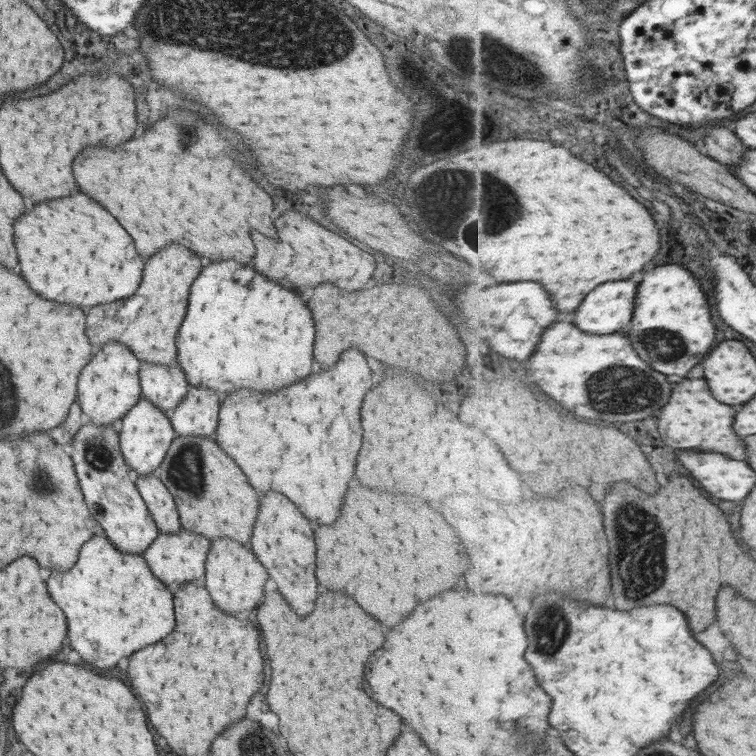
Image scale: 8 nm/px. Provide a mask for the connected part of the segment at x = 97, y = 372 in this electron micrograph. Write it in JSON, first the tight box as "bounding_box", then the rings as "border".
{"bounding_box":[78,344,141,426],"border":[[[108,344],[92,356],[78,382],[78,404],[82,412],[98,426],[119,426],[120,420],[141,399],[140,361],[125,344]]]}

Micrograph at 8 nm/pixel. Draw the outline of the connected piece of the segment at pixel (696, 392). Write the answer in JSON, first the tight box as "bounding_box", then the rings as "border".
{"bounding_box":[659,378,748,460],"border":[[[704,378],[684,380],[682,384],[678,384],[678,392],[674,392],[674,400],[670,400],[670,404],[664,408],[659,420],[659,430],[664,432],[664,440],[674,448],[722,452],[734,456],[734,460],[748,460],[746,444],[732,428],[736,420],[736,410],[728,404],[718,402],[712,396],[708,380]]]}

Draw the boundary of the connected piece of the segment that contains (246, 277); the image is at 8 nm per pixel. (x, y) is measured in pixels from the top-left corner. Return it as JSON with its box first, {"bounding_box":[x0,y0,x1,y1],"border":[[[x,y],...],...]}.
{"bounding_box":[175,260,314,401],"border":[[[226,260],[202,270],[192,284],[190,306],[175,340],[178,366],[185,372],[187,383],[214,390],[221,401],[238,388],[270,392],[294,380],[302,380],[312,372],[314,322],[304,300],[266,276],[256,274],[252,268],[244,266],[244,272],[238,272],[238,268],[238,262]]]}

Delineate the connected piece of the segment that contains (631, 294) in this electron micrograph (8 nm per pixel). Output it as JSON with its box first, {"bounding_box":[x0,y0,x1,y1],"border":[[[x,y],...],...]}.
{"bounding_box":[573,280,640,334],"border":[[[618,280],[594,290],[576,311],[573,322],[586,332],[614,334],[621,332],[636,316],[640,280]]]}

